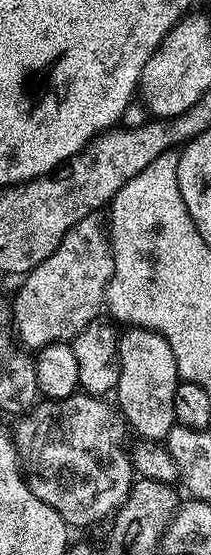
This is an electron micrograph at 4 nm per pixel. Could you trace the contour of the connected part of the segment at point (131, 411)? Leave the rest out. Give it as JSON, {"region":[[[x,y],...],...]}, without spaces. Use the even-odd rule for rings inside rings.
{"region":[[[129,329],[120,336],[117,344],[117,360],[121,372],[117,378],[116,406],[130,428],[138,431],[142,440],[163,441],[175,426],[175,389],[178,385],[175,353],[161,335],[153,331]]]}

